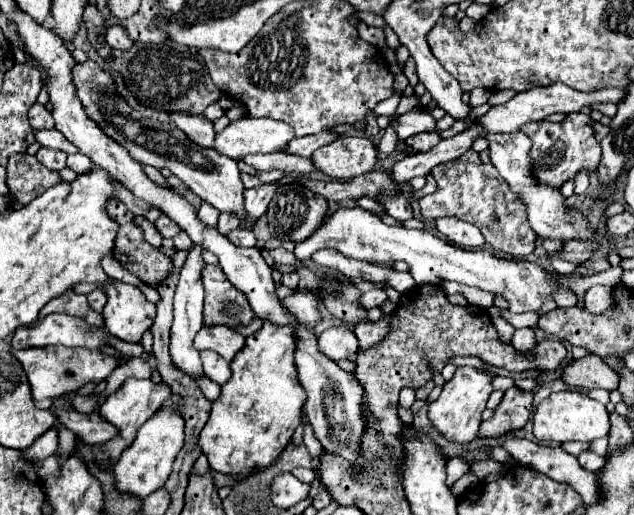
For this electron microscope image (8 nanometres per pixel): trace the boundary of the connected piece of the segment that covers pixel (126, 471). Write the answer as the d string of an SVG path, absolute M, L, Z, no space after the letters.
M171 396L171 408L163 410L163 412L155 412L153 418L149 418L137 432L137 438L133 440L133 444L119 456L119 460L113 464L113 476L115 476L115 488L117 492L127 492L127 494L135 494L137 498L147 498L149 494L153 494L155 490L159 490L165 480L171 474L175 456L181 450L183 444L183 428L185 428L185 420L179 412L179 404L177 404L177 396Z

